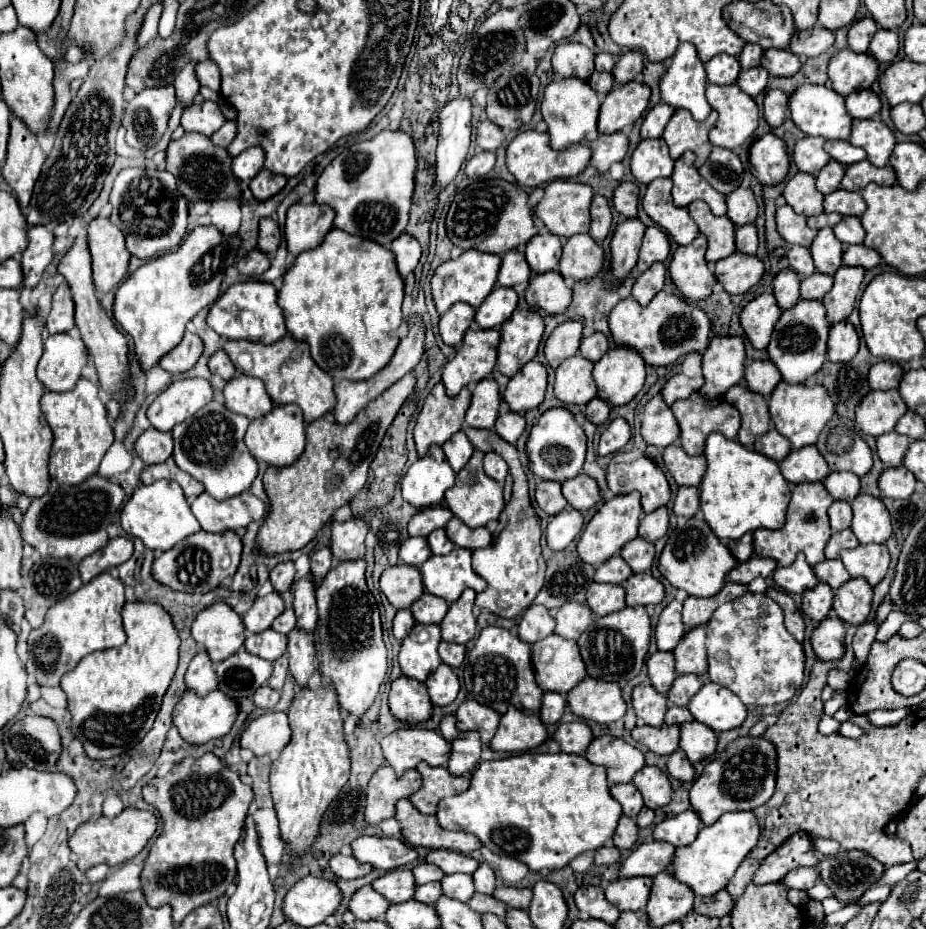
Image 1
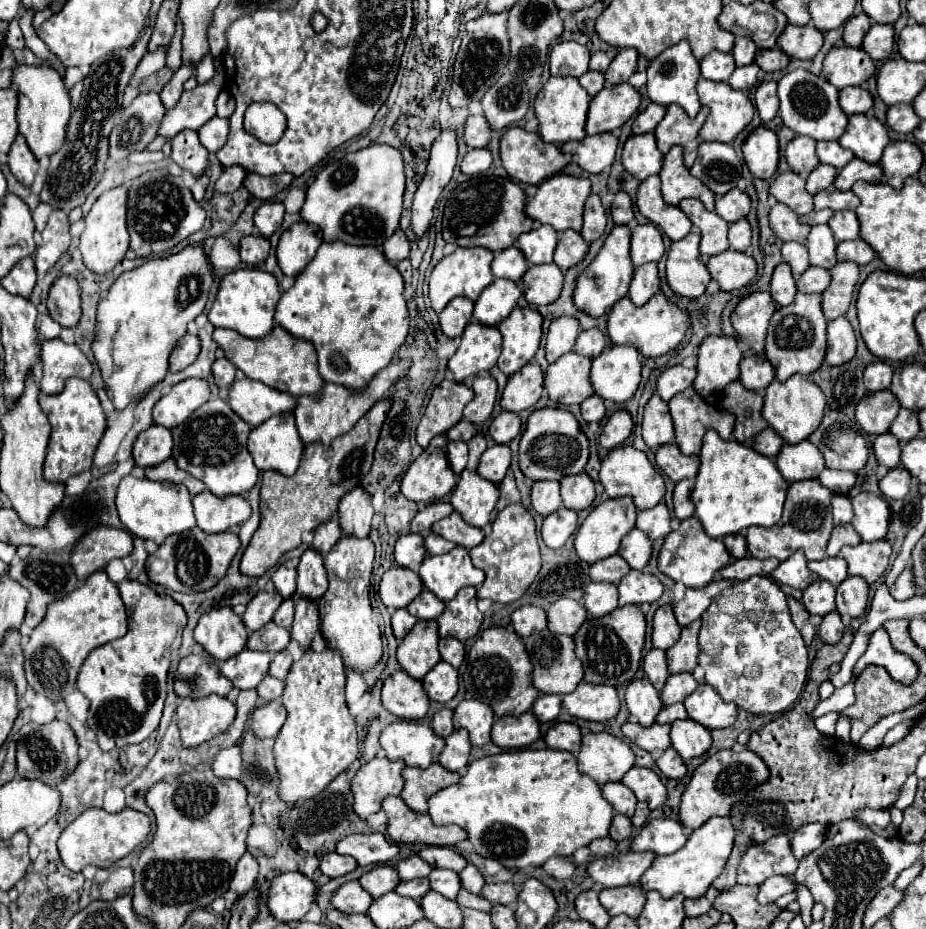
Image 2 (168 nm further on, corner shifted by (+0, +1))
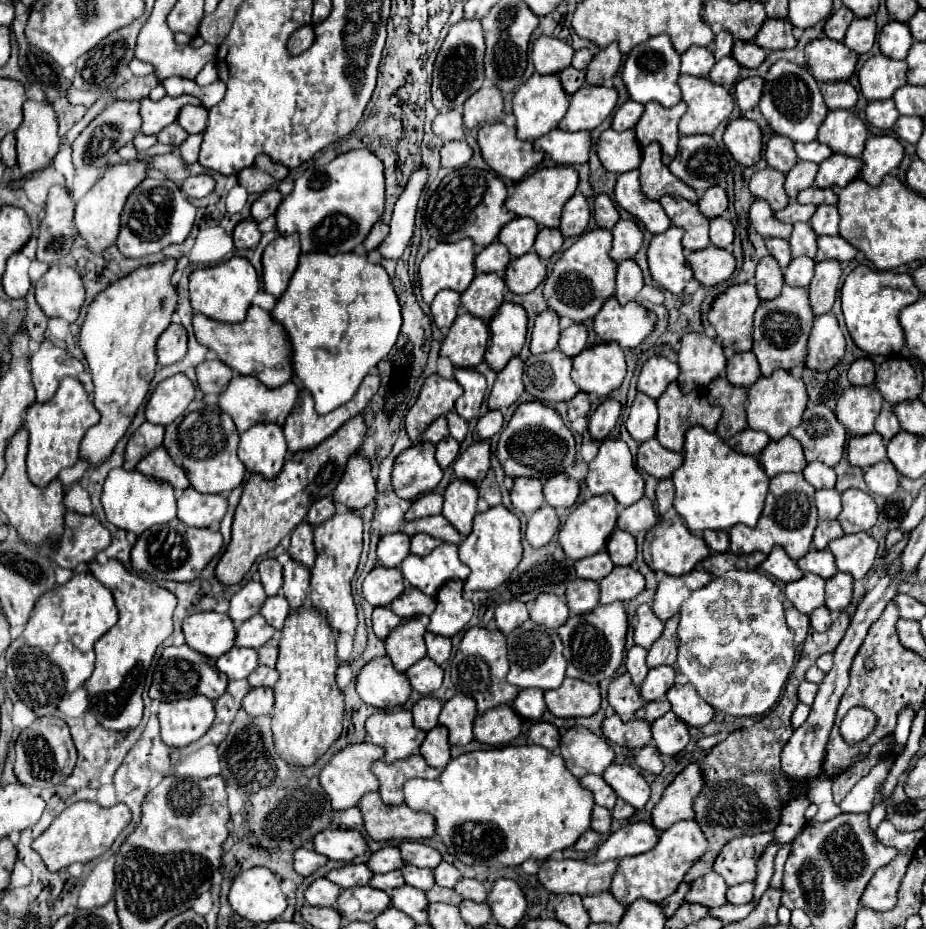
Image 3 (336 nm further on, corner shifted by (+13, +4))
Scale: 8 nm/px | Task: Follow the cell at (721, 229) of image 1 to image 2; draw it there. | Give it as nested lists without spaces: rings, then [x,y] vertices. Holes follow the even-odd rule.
[[[695,198],[681,200],[679,208],[687,214],[687,218],[693,222],[693,226],[699,228],[699,232],[701,232],[699,252],[703,256],[715,256],[729,248],[729,242],[727,242],[729,224],[725,224],[725,220],[721,220],[715,212],[705,210],[705,206]]]

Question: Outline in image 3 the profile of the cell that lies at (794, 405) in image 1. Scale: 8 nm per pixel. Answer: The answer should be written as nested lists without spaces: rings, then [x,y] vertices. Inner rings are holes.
[[[776,369],[770,377],[760,377],[750,389],[748,389],[748,425],[750,429],[764,431],[770,435],[770,439],[782,439],[786,437],[796,425],[802,421],[802,413],[808,405],[808,395],[804,389],[804,383],[790,375],[786,369]]]

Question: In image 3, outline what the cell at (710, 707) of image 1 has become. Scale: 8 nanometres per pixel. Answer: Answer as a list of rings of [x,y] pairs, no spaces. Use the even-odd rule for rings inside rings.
[[[690,683],[674,685],[666,697],[672,705],[672,711],[690,727],[704,727],[714,717],[714,709],[696,693]]]

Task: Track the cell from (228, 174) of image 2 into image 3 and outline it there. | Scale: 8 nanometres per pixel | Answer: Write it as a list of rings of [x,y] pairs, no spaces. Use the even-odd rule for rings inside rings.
[[[196,175],[196,177],[188,177],[182,185],[182,191],[190,197],[204,197],[208,193],[212,193],[212,189],[216,187],[216,181],[210,175]]]

